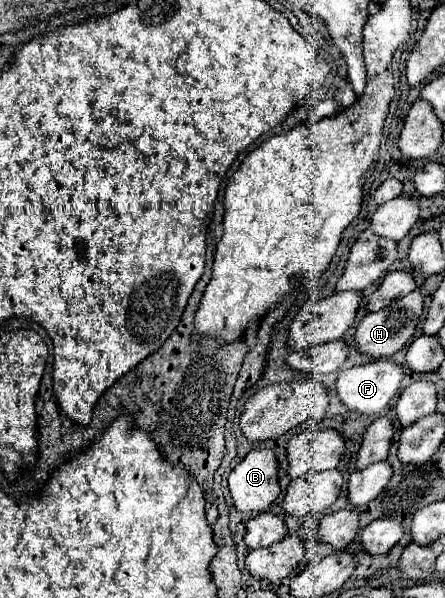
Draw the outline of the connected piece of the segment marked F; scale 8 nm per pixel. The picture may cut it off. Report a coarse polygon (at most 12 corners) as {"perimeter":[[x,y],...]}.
{"perimeter":[[381,358],[341,372],[335,390],[347,410],[381,414],[403,368]]}

